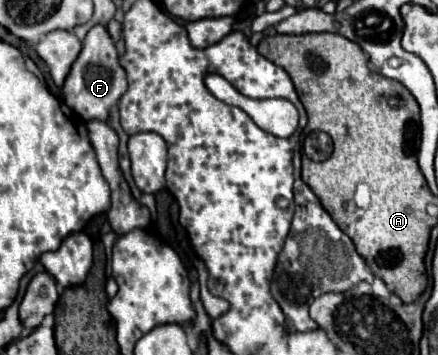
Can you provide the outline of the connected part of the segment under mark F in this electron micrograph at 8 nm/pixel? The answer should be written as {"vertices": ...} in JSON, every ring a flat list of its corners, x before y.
{"vertices":[[94,26,84,44,78,60,72,64,72,70,64,82,64,104,74,110,82,120,106,120,110,108,120,100,126,90,126,74,118,64,116,46,104,26]]}

